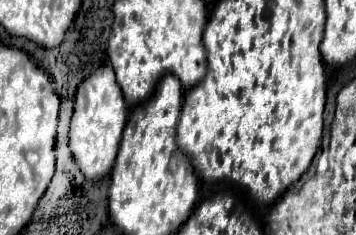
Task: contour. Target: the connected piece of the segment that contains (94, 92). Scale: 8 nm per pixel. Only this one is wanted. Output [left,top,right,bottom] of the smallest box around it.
[70,66,128,180]

